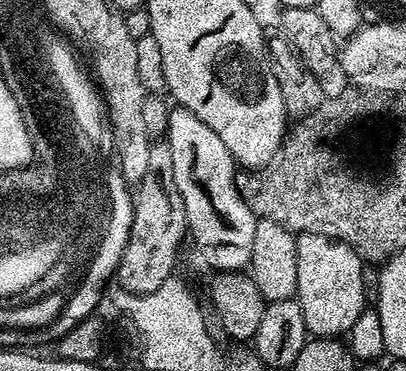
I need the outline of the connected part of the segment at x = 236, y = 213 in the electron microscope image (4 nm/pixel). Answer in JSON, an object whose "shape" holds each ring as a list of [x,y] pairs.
{"shape":[[[179,106],[173,107],[169,111],[166,141],[173,164],[173,187],[178,190],[184,203],[190,240],[196,243],[196,248],[204,255],[205,262],[210,267],[216,268],[212,270],[217,273],[238,272],[247,269],[252,262],[252,251],[256,241],[254,230],[258,218],[236,187],[238,165],[233,160],[230,150],[226,150],[226,142],[222,142],[222,138],[218,138],[218,134],[214,134],[214,130],[210,130],[210,126],[206,126],[206,122],[202,122],[202,118],[198,118],[198,114]]]}

